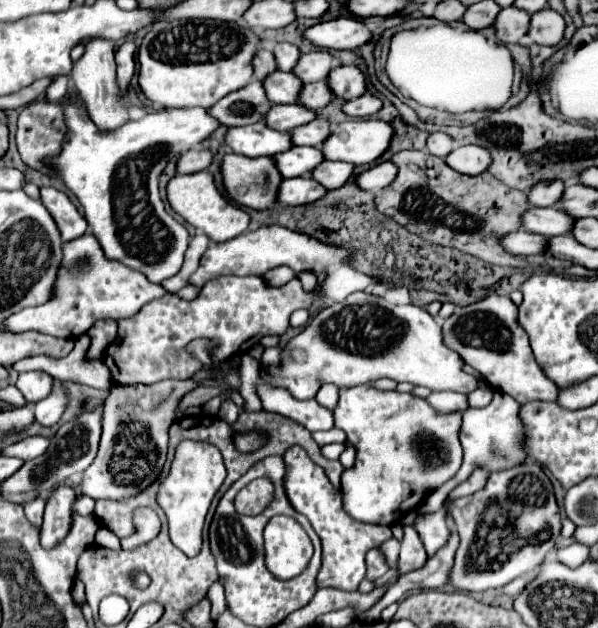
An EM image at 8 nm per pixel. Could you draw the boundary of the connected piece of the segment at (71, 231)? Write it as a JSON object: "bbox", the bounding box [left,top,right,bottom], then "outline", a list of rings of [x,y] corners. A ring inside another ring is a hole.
{"bbox":[40,188,88,242],"outline":[[[40,188],[40,196],[42,196],[42,204],[46,206],[46,210],[52,214],[52,218],[60,228],[62,242],[70,242],[86,234],[88,224],[84,216],[76,210],[76,206],[68,200],[64,192],[56,188]]]}

